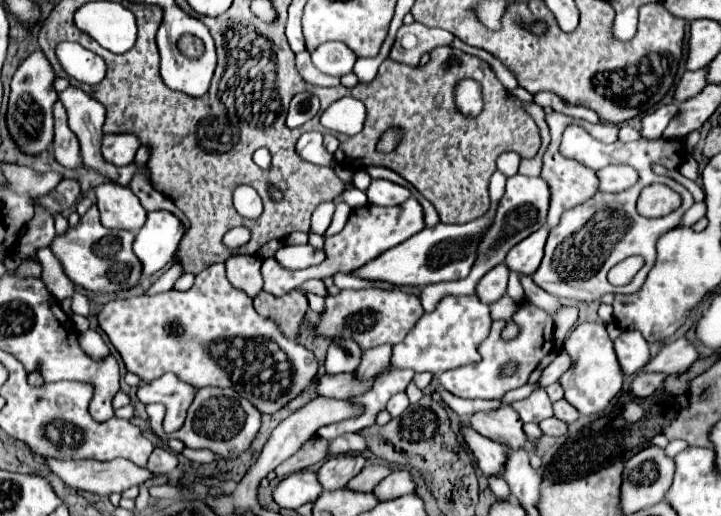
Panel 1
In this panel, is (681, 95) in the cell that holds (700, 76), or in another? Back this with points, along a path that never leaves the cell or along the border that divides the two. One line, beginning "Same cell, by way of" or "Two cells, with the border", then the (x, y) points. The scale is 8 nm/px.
Same cell, by way of (692, 87)

